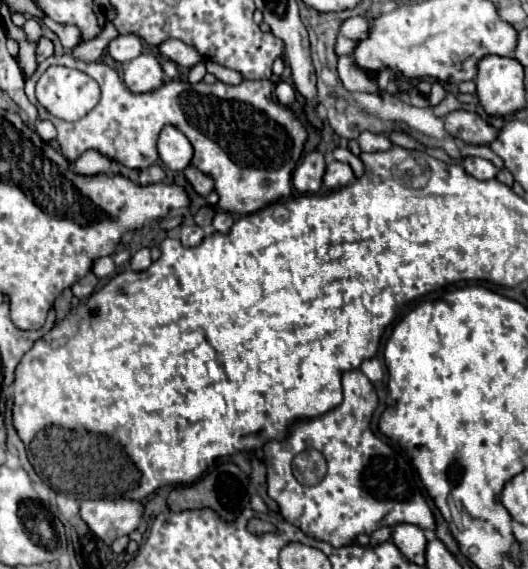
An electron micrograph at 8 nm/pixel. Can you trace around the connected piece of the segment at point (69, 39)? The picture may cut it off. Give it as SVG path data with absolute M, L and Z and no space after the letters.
M44 18L42 24L46 28L52 28L56 32L56 36L60 38L60 42L62 42L64 48L74 48L74 46L82 44L82 34L78 32L76 26L72 26L72 24L58 24L52 18Z

